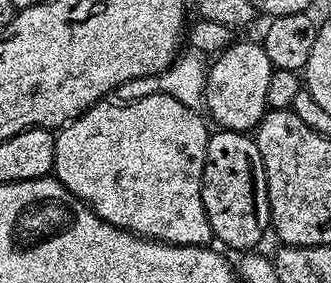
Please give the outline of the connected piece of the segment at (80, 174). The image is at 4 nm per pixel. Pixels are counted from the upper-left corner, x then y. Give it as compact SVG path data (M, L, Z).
M153 93L121 103L103 99L57 130L53 176L72 195L85 201L100 219L124 231L169 245L209 246L212 234L202 198L204 159L211 134L206 125L207 118L198 109L189 109L166 93Z

